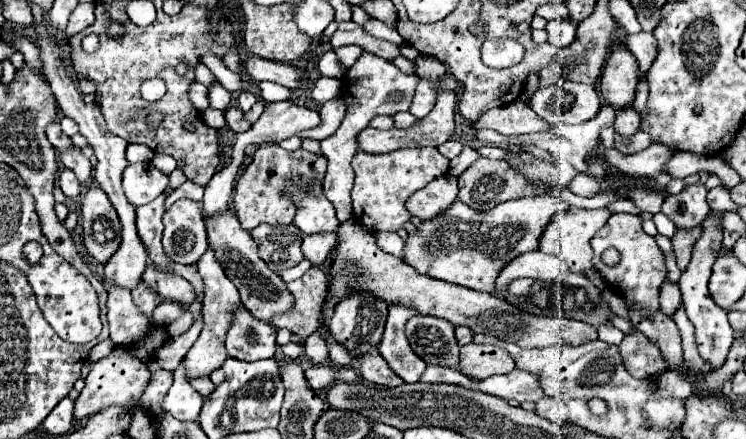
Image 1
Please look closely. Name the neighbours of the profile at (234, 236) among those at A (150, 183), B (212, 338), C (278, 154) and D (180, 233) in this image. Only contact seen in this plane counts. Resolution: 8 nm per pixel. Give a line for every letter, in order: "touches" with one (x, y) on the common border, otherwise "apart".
A: apart
B: touches (225, 273)
C: touches (239, 220)
D: touches (206, 232)

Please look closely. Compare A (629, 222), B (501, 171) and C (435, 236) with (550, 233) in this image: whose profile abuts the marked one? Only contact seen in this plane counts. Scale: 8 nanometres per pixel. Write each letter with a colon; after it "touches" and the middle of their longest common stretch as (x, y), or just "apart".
A: touches (591, 240)
B: apart
C: touches (543, 232)

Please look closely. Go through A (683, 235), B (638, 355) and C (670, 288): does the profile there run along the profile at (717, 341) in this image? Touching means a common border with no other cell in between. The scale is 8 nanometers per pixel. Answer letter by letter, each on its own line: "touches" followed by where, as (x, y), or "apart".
A: touches (693, 246)
B: apart
C: touches (681, 293)

